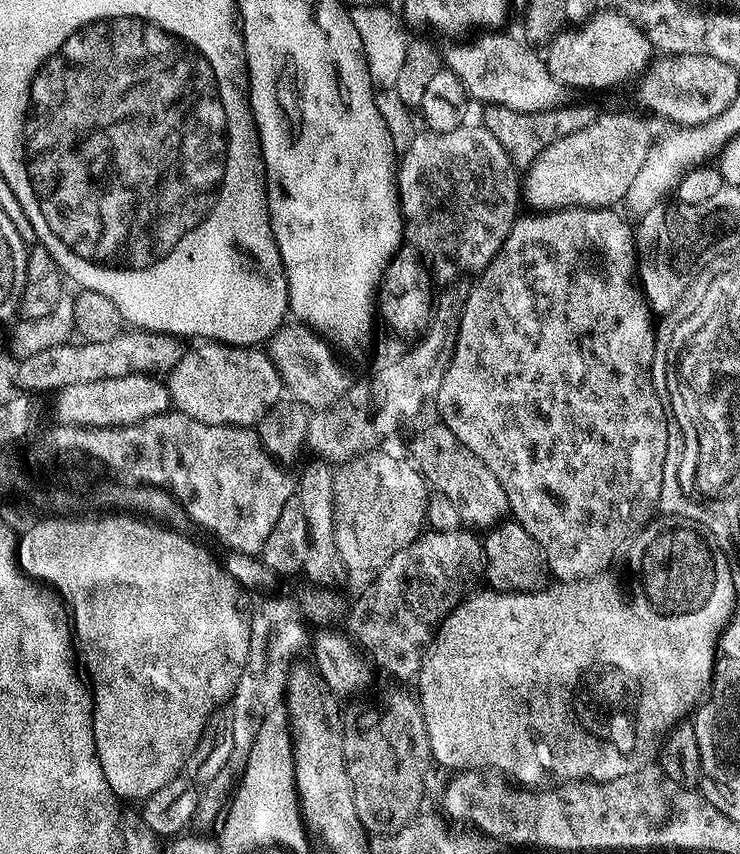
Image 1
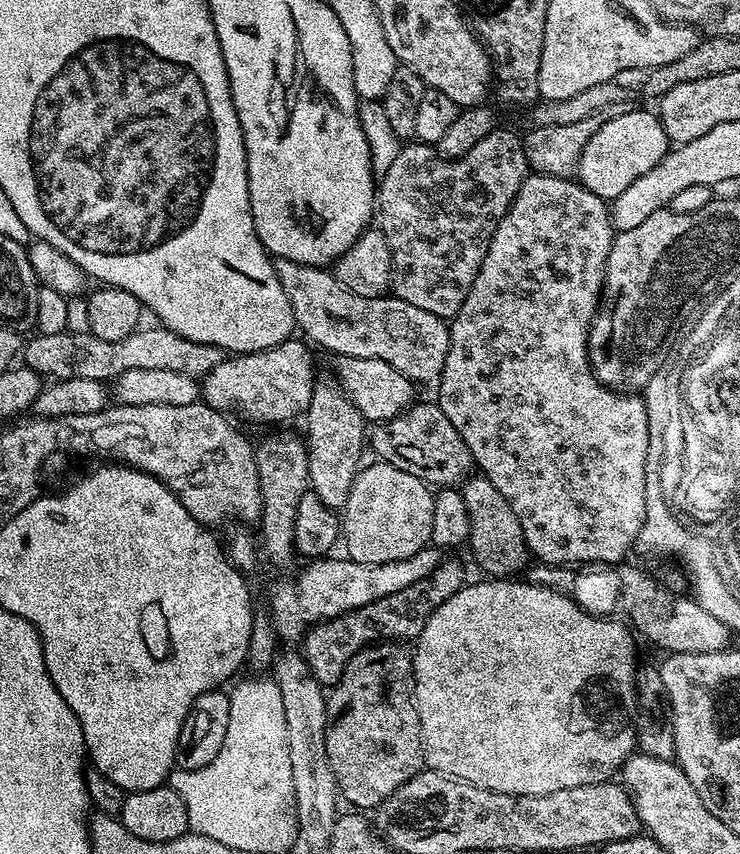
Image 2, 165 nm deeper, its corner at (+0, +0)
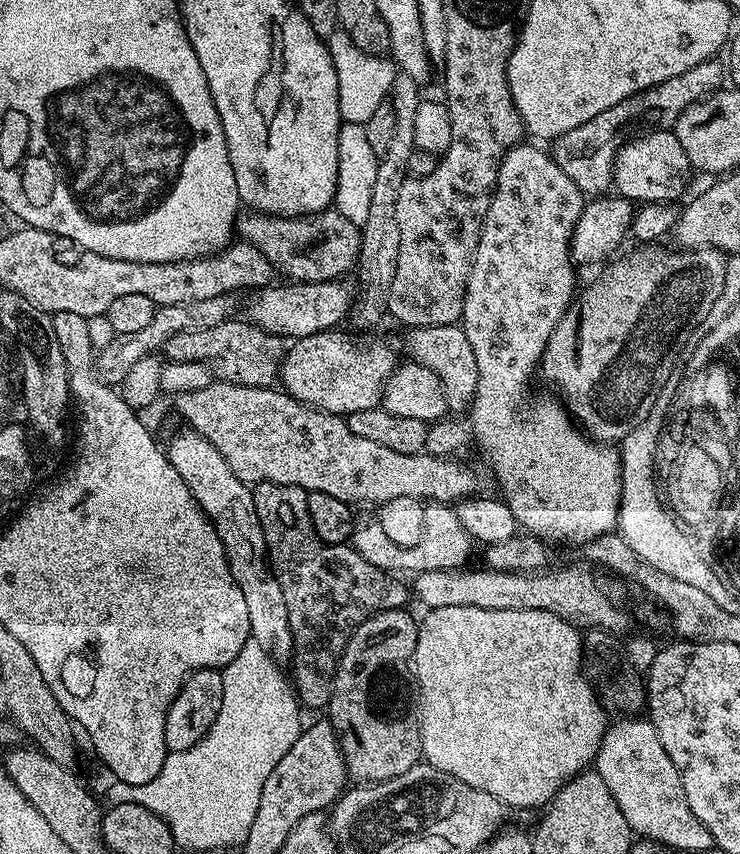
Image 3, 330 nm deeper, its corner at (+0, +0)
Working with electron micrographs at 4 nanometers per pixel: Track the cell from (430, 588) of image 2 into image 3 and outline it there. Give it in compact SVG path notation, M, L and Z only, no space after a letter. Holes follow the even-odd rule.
M266 482L252 488L254 510L258 510L258 522L262 522L262 534L268 551L268 565L282 586L282 595L286 601L286 614L290 617L290 634L292 635L292 654L290 680L294 691L303 707L323 709L332 693L332 676L336 673L336 662L344 652L349 638L366 618L382 610L404 608L410 600L407 587L400 585L395 575L382 571L378 566L370 566L362 554L358 554L351 543L324 544L310 522L308 493L298 486Z

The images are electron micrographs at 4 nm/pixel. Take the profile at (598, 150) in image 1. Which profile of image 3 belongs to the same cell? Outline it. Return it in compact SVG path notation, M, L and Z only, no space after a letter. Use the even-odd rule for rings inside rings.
M648 130L645 136L632 140L617 151L616 165L612 171L612 183L615 191L628 200L640 204L663 204L676 202L688 184L688 172L693 171L692 164L682 150L675 131Z

